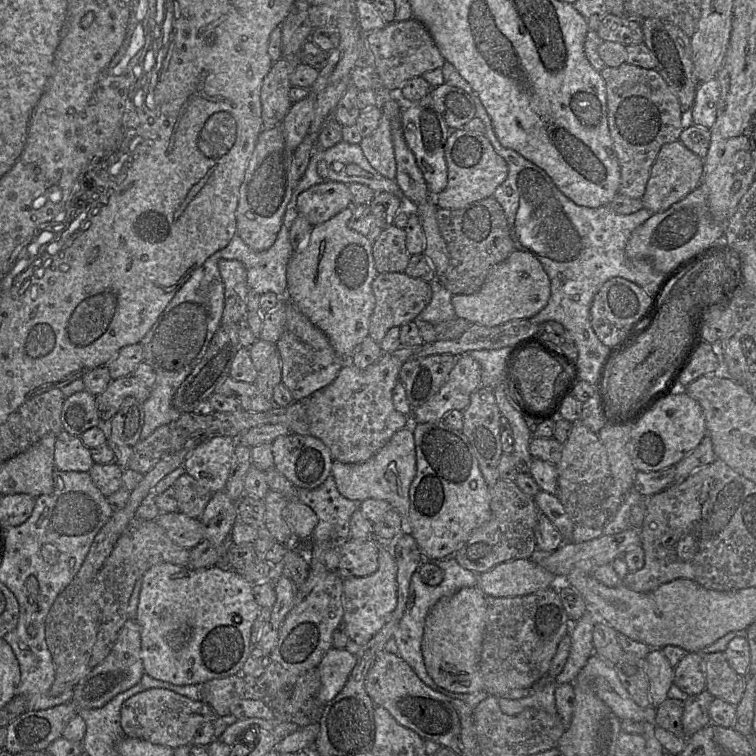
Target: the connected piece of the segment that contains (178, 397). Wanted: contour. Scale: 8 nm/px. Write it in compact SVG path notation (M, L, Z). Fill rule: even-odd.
M221 325L211 339L201 361L193 368L173 395L173 407L181 414L191 413L200 403L209 400L214 393L217 393L217 388L229 377L233 359L241 347L239 342L239 325Z

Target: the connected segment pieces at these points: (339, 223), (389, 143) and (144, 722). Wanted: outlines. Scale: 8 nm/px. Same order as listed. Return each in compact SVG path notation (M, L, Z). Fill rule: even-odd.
M350 206L328 221L313 226L305 244L293 252L287 266L288 301L327 336L344 363L350 362L356 347L369 337L370 318L375 308L372 283L378 275L373 257L373 243L348 227L352 214L353 207Z
M382 113L378 128L359 143L370 165L382 176L396 178L396 160L390 120Z
M151 688L127 699L120 712L121 727L125 736L176 749L184 745L192 745L198 728L207 722L214 722L218 716L205 701L194 701L168 689Z

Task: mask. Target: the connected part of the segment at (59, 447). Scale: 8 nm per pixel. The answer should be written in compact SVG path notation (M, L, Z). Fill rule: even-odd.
M62 430L56 438L54 447L55 469L61 471L89 472L94 464L91 452L79 436Z

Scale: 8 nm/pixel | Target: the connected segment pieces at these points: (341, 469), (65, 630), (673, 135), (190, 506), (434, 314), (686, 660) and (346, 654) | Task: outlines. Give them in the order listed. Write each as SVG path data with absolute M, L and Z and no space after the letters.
M410 427L398 430L388 443L369 460L358 464L346 464L334 460L331 474L339 493L345 498L361 503L366 499L387 501L404 519L410 509L409 489L416 474L415 440Z
M134 520L89 582L70 583L60 592L45 620L46 644L55 666L52 696L74 688L108 656L128 619L129 600L136 581L158 563L188 566L189 555L190 550L175 544L156 520Z
M623 63L618 67L605 66L599 73L606 85L608 128L620 167L619 194L641 199L660 148L666 143L679 140L683 130L682 108L676 95L655 69Z
M189 474L178 477L173 487L178 503L178 512L191 518L200 518L213 493Z
M436 278L430 282L432 299L419 314L417 321L425 321L437 325L443 321L458 318L451 302L452 294Z
M688 652L674 668L674 682L688 696L700 694L706 689L706 674L702 655Z
M331 648L318 666L321 686L318 705L325 707L344 688L356 665L356 655L346 649Z

